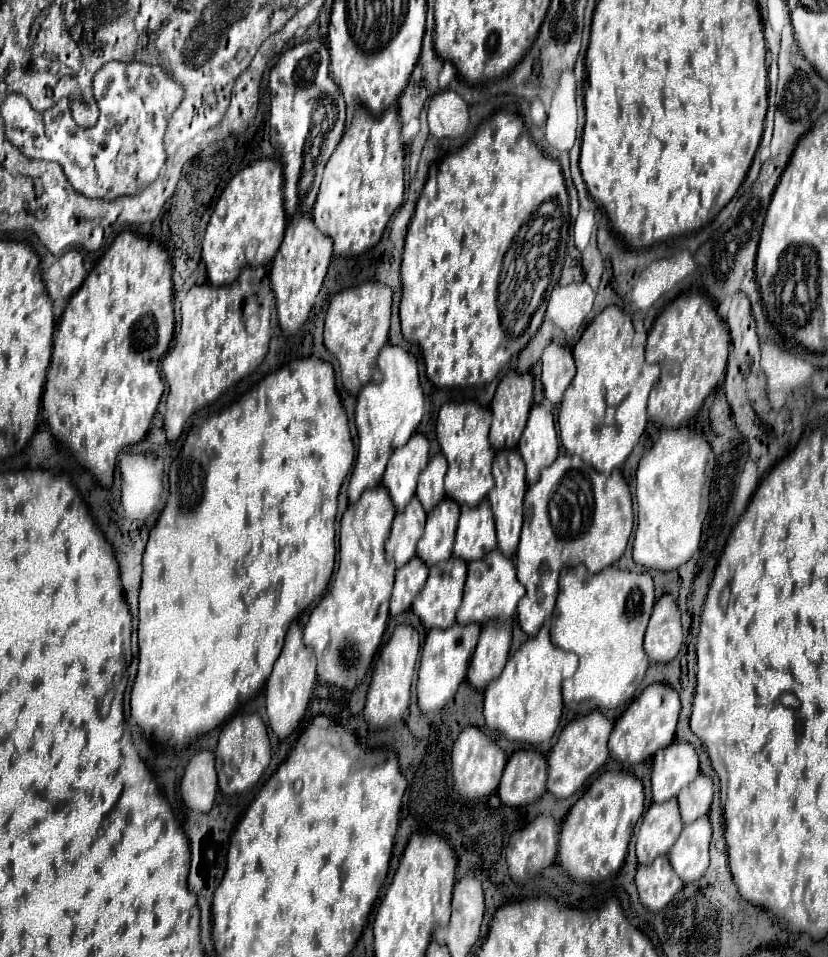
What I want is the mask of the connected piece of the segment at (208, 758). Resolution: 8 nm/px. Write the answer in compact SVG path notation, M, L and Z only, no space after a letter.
M200 750L196 752L182 776L180 794L182 800L194 812L208 812L214 804L218 784L216 784L216 770L214 770L214 752Z

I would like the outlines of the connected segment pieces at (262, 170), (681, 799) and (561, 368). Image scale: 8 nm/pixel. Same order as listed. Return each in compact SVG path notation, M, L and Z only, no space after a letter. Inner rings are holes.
M262 158L240 170L220 194L202 240L202 260L206 264L208 282L224 286L236 278L240 264L270 262L280 246L286 222L282 164L276 158Z
M698 774L692 784L682 788L678 794L678 804L684 824L690 824L696 818L708 814L712 804L712 780L706 774Z
M550 342L542 354L542 386L550 404L560 404L564 390L574 376L574 358L568 346Z

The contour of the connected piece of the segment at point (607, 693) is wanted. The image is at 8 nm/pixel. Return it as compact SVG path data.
M578 564L562 568L558 586L550 638L556 648L570 650L580 660L576 674L562 682L564 706L578 714L624 706L634 698L650 664L642 640L654 606L652 576L616 566L590 574Z

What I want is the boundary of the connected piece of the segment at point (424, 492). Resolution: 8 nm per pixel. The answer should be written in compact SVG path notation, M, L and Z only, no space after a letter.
M442 454L430 458L428 466L420 474L416 496L424 504L424 510L430 512L442 498L444 498L444 474L446 474L446 460Z

